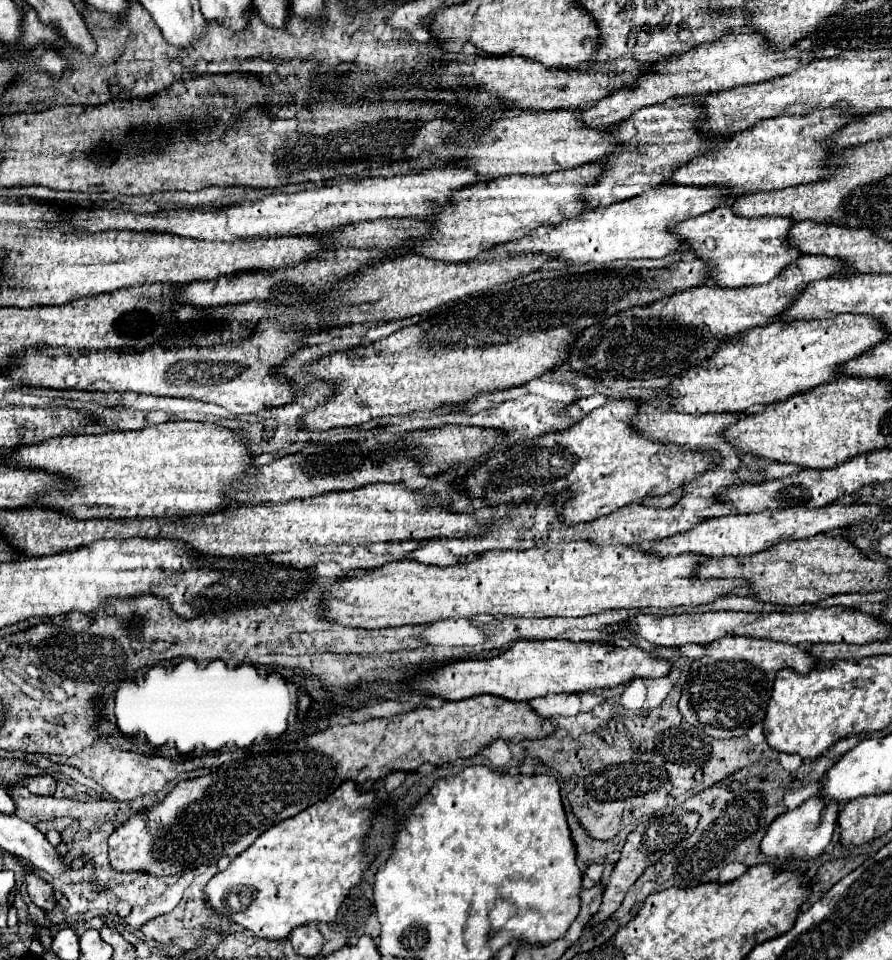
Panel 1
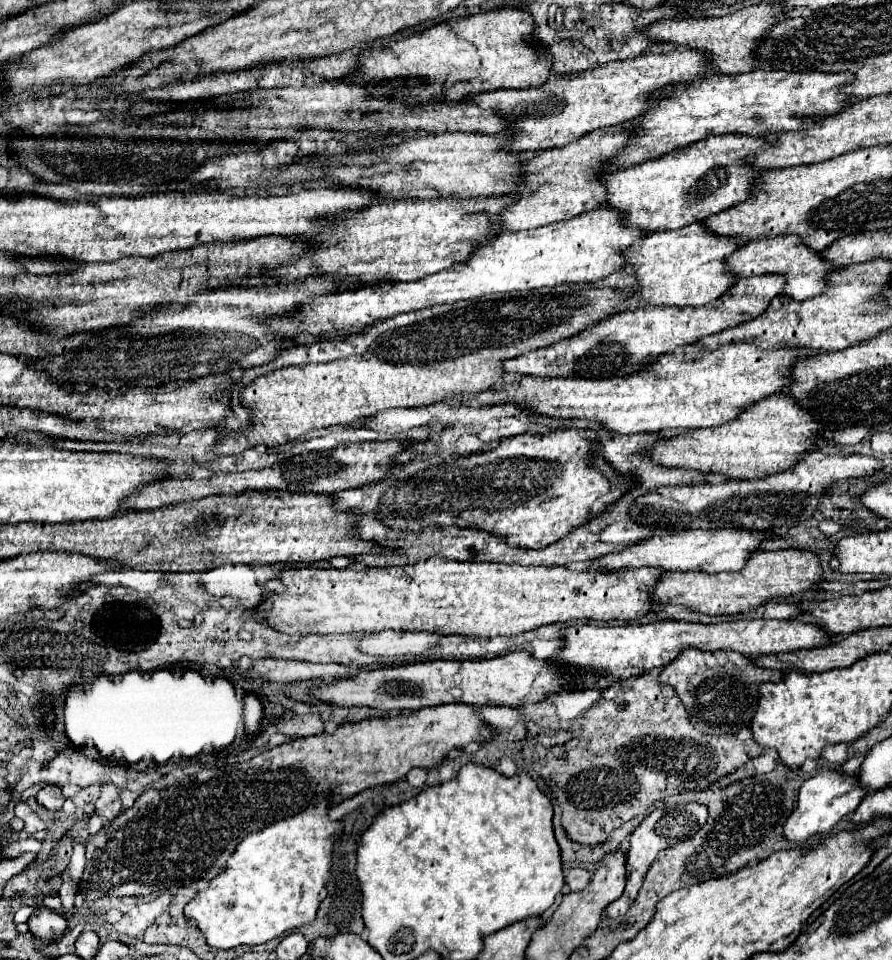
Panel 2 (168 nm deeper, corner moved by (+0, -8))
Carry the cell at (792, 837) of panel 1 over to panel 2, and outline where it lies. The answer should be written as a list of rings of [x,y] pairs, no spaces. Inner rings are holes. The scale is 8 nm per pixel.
[[[823,768],[817,776],[809,778],[801,786],[797,808],[787,818],[783,826],[783,836],[791,842],[807,842],[815,834],[829,834],[843,816],[851,814],[859,806],[861,800],[863,792],[859,792],[859,784],[855,784],[855,778],[843,778],[839,772]]]

